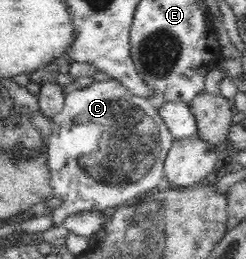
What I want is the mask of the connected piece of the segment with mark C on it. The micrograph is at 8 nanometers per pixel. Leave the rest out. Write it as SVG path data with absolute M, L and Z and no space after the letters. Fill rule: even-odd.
M115 79L87 81L66 94L63 109L52 118L55 127L49 141L48 164L52 171L53 195L61 199L61 204L53 210L55 228L63 226L65 219L77 212L101 211L109 214L118 206L138 202L156 191L164 176L165 158L175 139L151 100L132 96Z

